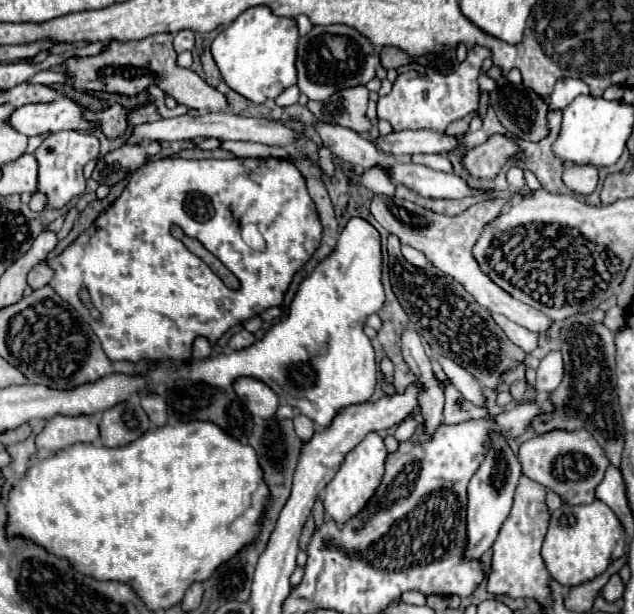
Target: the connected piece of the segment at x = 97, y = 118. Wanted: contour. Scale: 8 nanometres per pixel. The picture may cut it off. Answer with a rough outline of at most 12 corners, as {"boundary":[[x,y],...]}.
{"boundary":[[121,105],[105,111],[83,111],[83,119],[117,139],[127,131]]}

